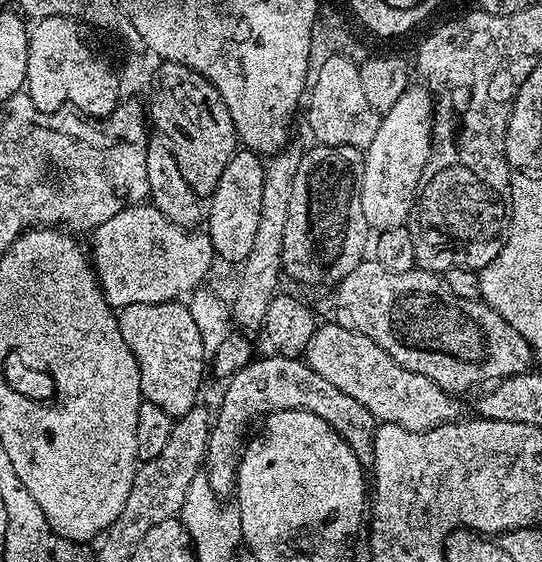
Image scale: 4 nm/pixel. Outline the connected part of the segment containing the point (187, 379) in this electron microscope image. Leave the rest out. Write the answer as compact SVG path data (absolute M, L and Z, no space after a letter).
M181 301L127 305L117 311L117 320L119 333L123 333L123 341L127 341L139 365L142 400L151 405L159 405L163 413L174 417L185 415L190 409L198 406L197 394L201 391L201 382L207 378L207 356L203 349L203 340L199 338L199 328L195 326L188 306Z

